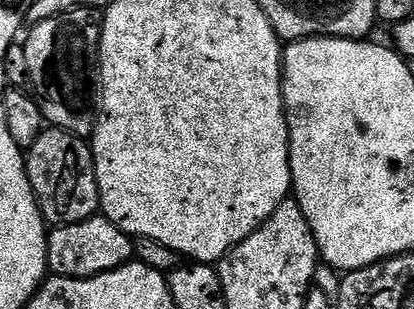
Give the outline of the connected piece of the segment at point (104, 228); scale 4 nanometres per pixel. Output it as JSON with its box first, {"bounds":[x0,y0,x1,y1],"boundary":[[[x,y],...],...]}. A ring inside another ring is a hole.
{"bounds":[46,215,134,277],"boundary":[[[95,215],[75,225],[59,225],[49,230],[46,239],[46,263],[56,277],[95,277],[131,264],[134,241],[107,217]]]}

